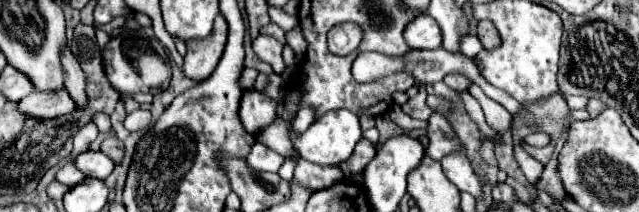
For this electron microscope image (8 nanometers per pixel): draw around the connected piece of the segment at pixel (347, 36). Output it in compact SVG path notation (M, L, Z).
M354 22L348 24L336 24L330 30L330 36L334 38L334 52L336 54L350 54L350 50L356 50L362 42L362 28Z

